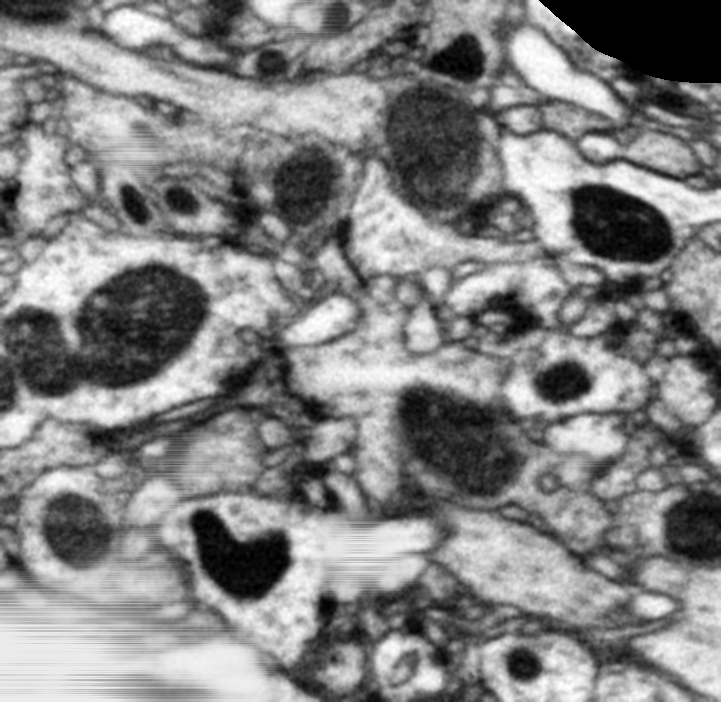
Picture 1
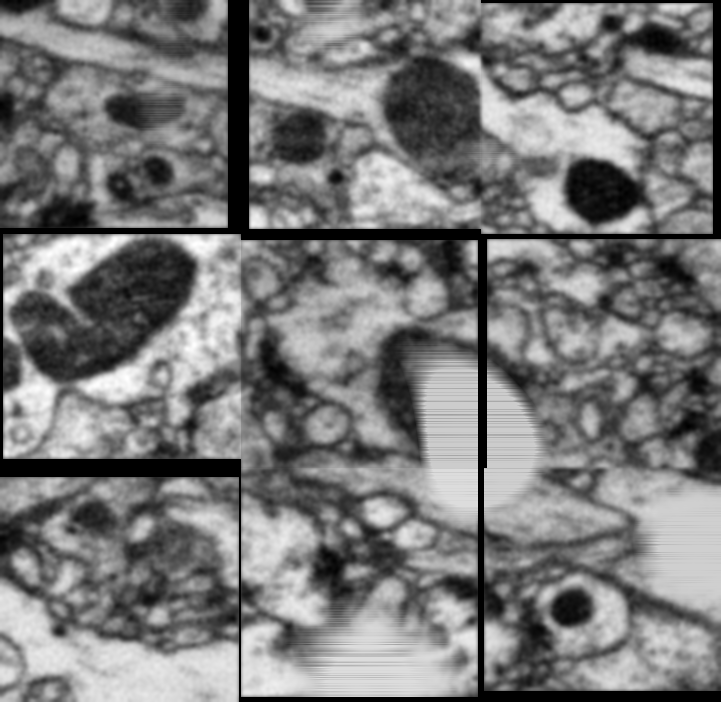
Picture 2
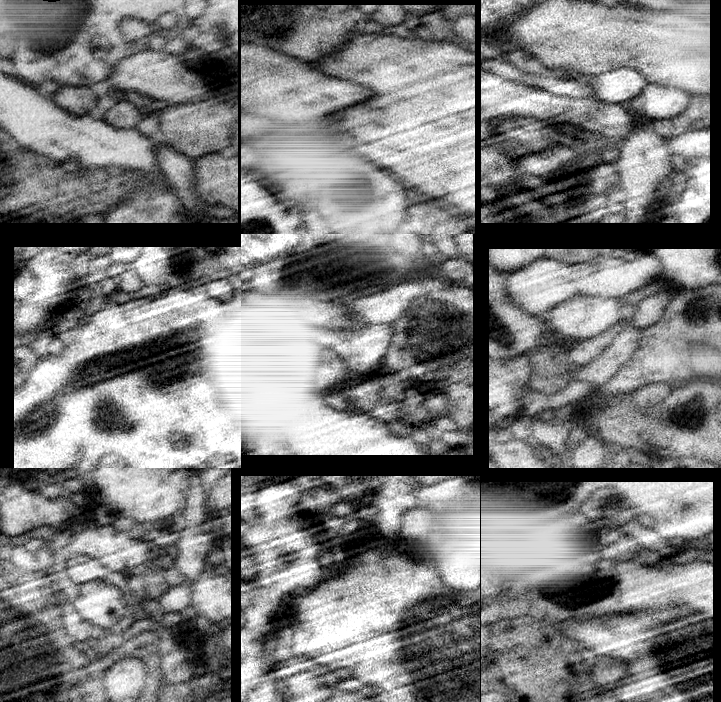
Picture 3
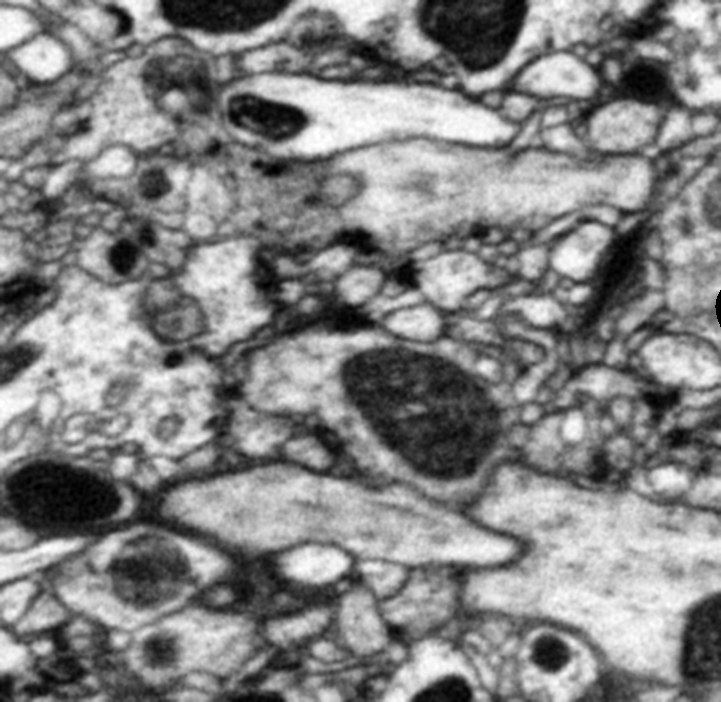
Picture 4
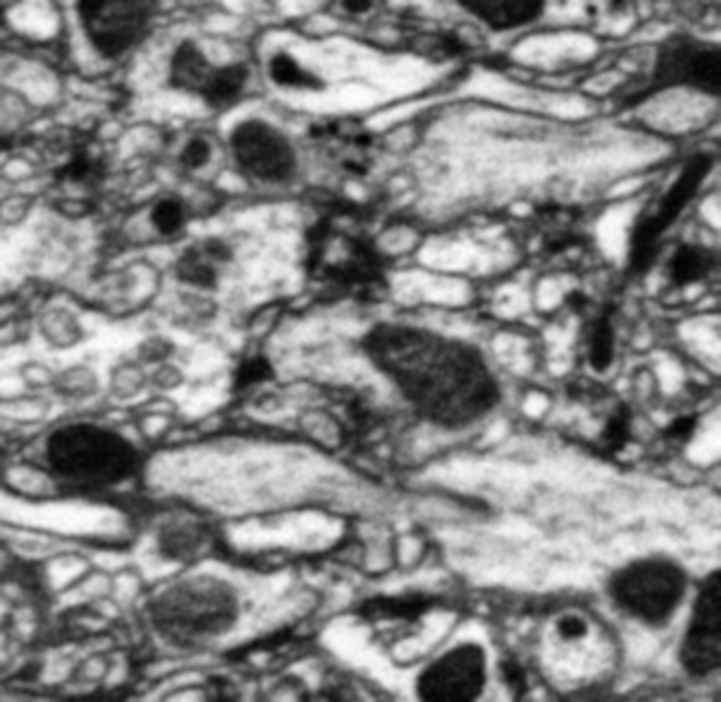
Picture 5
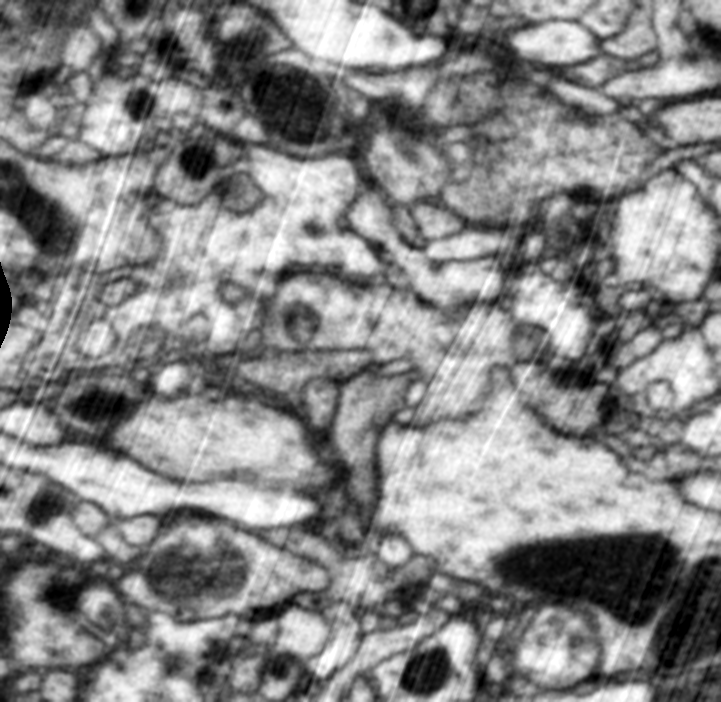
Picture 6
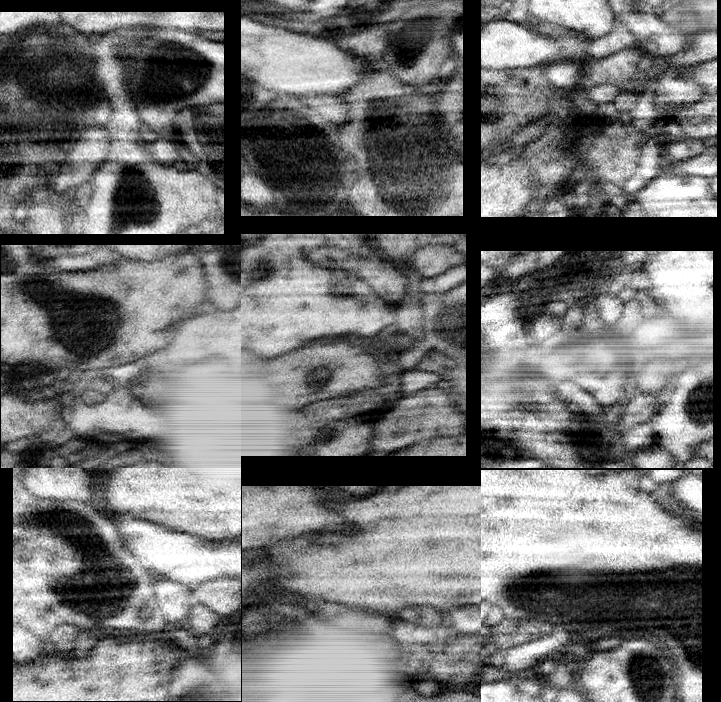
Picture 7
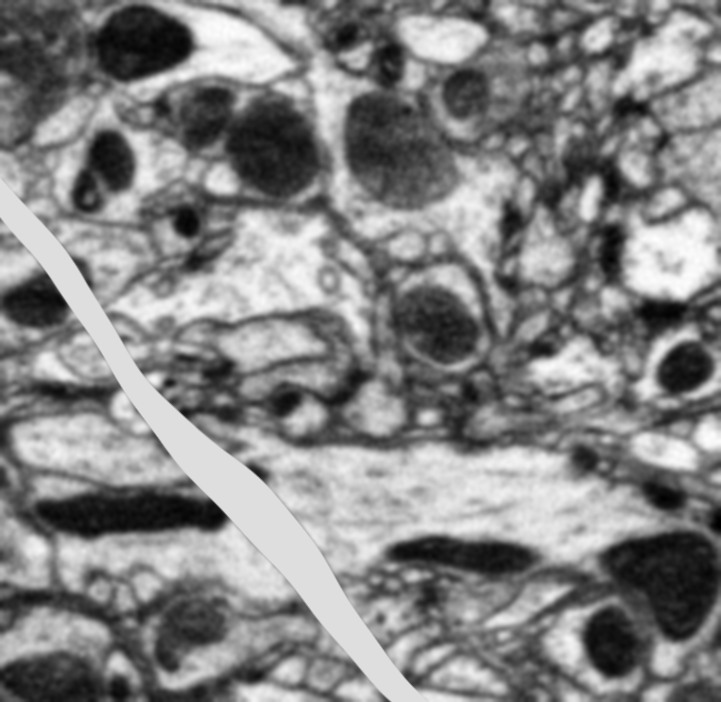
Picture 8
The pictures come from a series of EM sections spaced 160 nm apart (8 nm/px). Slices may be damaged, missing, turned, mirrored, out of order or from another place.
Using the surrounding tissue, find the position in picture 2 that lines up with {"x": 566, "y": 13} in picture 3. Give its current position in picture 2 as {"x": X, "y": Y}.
{"x": 309, "y": 457}

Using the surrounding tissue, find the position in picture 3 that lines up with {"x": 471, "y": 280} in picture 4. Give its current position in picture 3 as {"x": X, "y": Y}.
{"x": 31, "y": 518}

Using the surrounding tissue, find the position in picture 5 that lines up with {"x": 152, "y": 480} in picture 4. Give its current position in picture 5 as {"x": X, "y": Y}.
{"x": 180, "y": 448}

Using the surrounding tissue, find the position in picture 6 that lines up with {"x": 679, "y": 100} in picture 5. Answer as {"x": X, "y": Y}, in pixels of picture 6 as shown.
{"x": 700, "y": 108}

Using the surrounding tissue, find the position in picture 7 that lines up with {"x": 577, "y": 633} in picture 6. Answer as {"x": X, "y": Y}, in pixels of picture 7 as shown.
{"x": 647, "y": 667}

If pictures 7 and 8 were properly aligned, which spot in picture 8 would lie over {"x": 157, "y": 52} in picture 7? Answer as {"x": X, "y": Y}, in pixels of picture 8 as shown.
{"x": 145, "y": 23}

